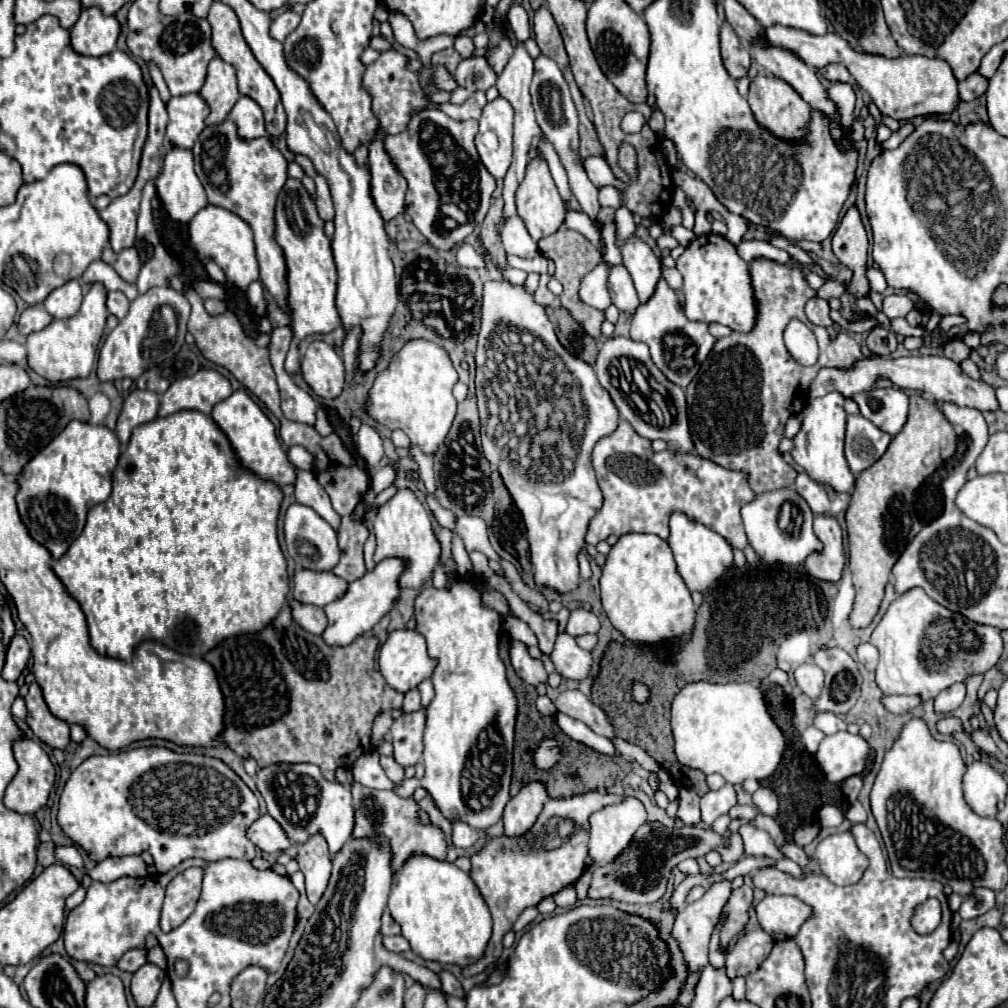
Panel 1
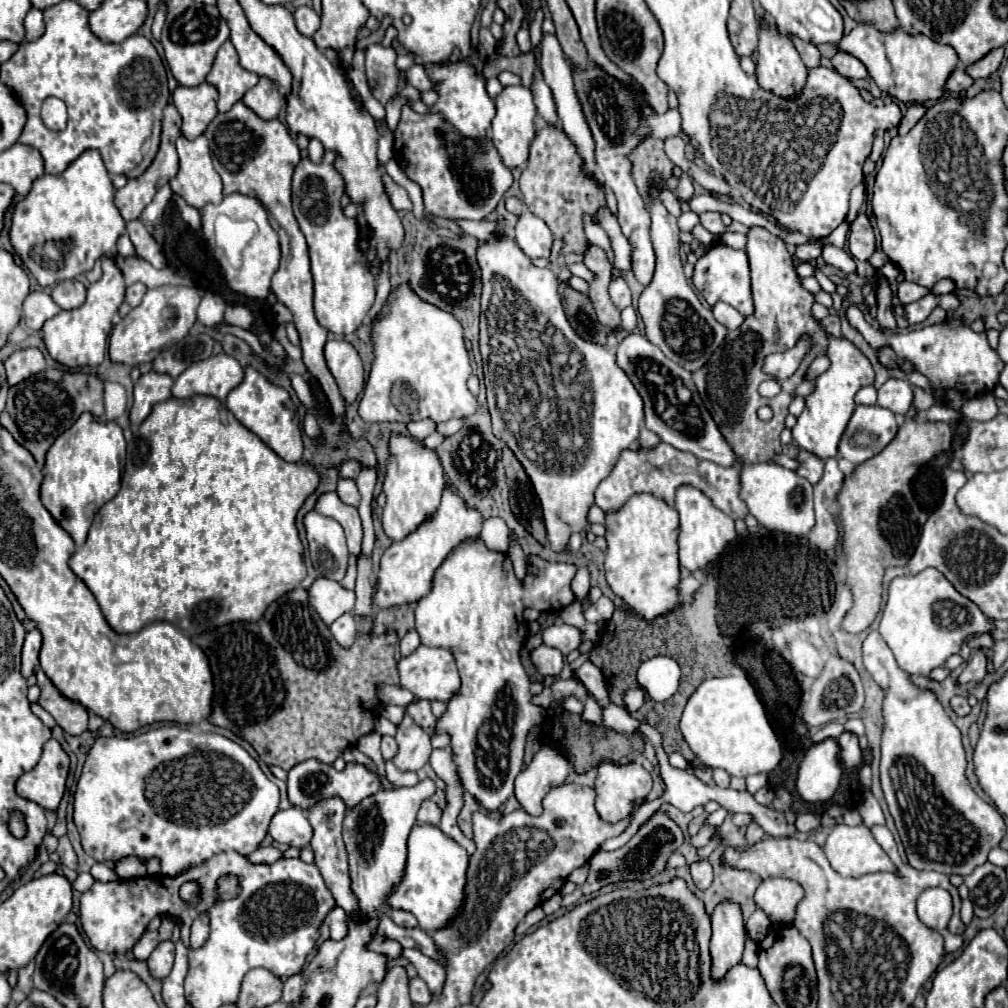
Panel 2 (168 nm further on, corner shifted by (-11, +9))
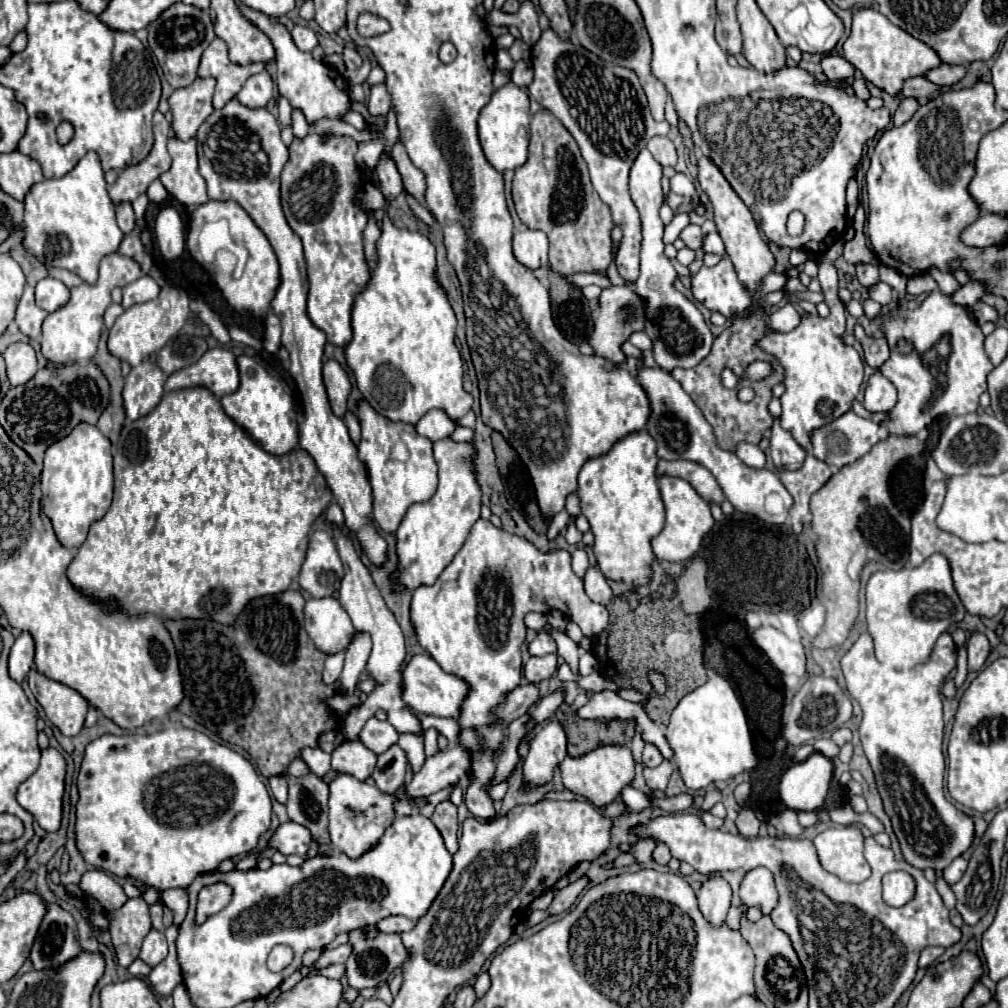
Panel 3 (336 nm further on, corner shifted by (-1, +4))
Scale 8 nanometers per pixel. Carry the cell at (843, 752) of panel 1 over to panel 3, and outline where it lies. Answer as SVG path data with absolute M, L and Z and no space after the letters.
M820 738L820 740L814 742L814 752L824 754L826 758L836 758L838 756L838 750L840 748L832 740L828 740L828 738Z

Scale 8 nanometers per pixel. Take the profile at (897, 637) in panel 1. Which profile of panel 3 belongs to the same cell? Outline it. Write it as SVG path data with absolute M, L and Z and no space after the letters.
M942 554L930 556L920 566L878 570L866 584L866 622L874 638L876 658L898 670L924 664L938 636L952 630L964 618L964 612L952 584L950 562Z

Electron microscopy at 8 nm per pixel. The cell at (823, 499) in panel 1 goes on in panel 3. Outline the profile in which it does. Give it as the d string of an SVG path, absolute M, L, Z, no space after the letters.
M775 419L772 424L772 436L770 436L770 456L774 460L776 466L788 468L788 470L796 470L802 466L804 462L804 448L790 436L790 432L786 432L780 426L780 419Z

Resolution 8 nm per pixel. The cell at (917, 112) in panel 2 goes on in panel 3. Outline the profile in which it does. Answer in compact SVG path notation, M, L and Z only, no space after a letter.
M906 98L906 100L902 100L900 102L900 106L898 106L898 110L894 112L894 116L892 116L892 122L894 122L894 126L902 126L906 120L910 120L912 116L914 116L914 112L918 110L918 100L916 98Z

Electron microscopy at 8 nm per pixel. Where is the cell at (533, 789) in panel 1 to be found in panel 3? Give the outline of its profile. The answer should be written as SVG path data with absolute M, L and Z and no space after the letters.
M552 718L530 742L530 750L524 760L524 782L548 782L552 778L552 772L566 758L566 754L566 732L562 724Z

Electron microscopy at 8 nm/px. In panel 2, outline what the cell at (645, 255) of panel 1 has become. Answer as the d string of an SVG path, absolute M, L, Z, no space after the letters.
M592 63L586 71L574 71L574 83L576 93L582 103L584 115L588 119L588 125L592 129L594 141L596 141L596 163L602 173L602 181L606 187L610 187L618 201L618 221L622 227L622 233L632 245L632 269L634 277L646 287L652 281L654 269L656 269L656 253L652 251L652 241L648 235L650 227L650 213L644 207L644 199L640 197L634 179L630 175L630 161L626 159L628 153L640 143L642 137L652 135L658 139L668 139L674 135L680 135L680 113L678 111L666 111L664 115L658 115L646 101L644 91L630 89L618 79L604 73L600 67Z

